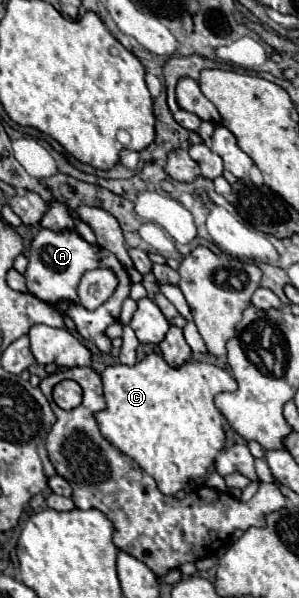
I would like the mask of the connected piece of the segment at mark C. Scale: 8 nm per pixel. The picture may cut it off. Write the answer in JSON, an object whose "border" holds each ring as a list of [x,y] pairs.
{"border":[[[152,351],[132,367],[120,363],[106,367],[106,371],[102,373],[102,381],[108,405],[106,411],[96,413],[96,421],[102,429],[102,435],[124,455],[132,457],[146,473],[150,473],[164,495],[176,495],[190,481],[202,477],[214,463],[216,455],[224,449],[226,419],[222,417],[222,413],[218,413],[214,405],[214,395],[220,391],[238,389],[238,383],[226,369],[200,361],[186,361],[178,367],[172,367],[162,359],[160,353]]]}

